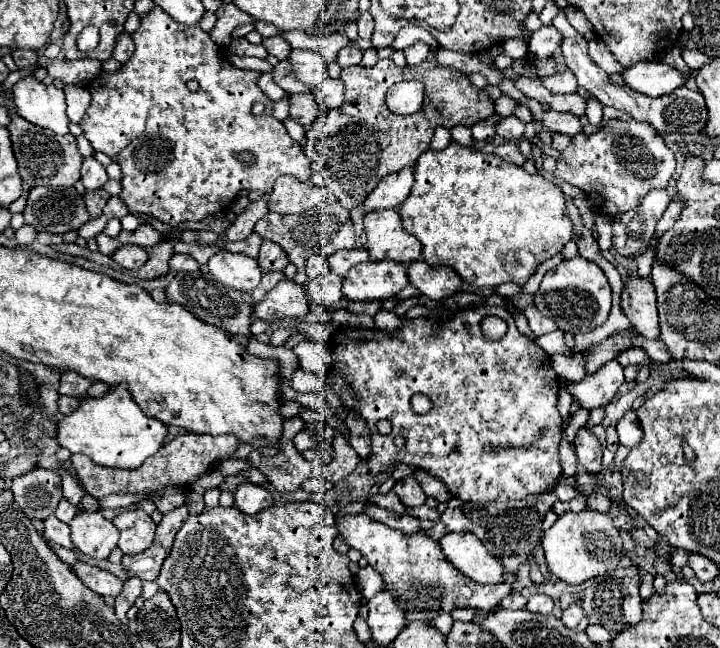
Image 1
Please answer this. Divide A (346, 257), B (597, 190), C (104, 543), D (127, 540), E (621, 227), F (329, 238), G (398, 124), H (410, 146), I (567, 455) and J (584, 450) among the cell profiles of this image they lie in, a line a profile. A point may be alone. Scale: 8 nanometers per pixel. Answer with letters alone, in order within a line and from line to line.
A
B
C
D
E
F
G H
I
J

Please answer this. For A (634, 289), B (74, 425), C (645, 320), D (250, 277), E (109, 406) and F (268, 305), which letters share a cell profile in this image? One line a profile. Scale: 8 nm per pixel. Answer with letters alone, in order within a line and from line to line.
A C
B E
D
F

